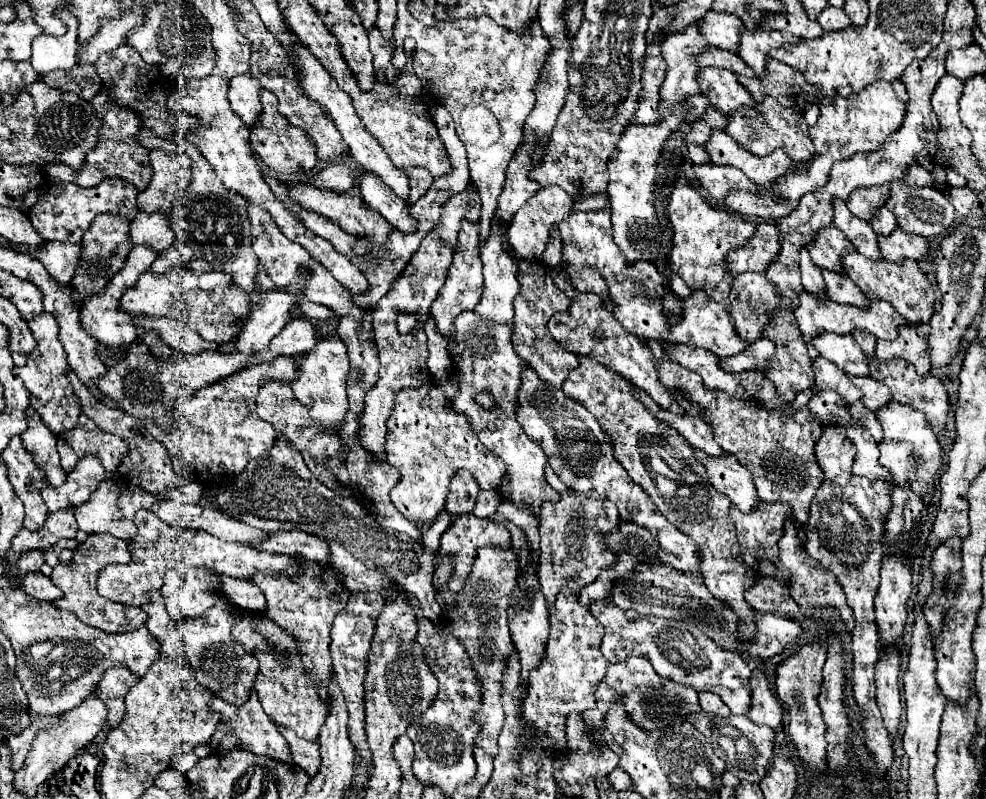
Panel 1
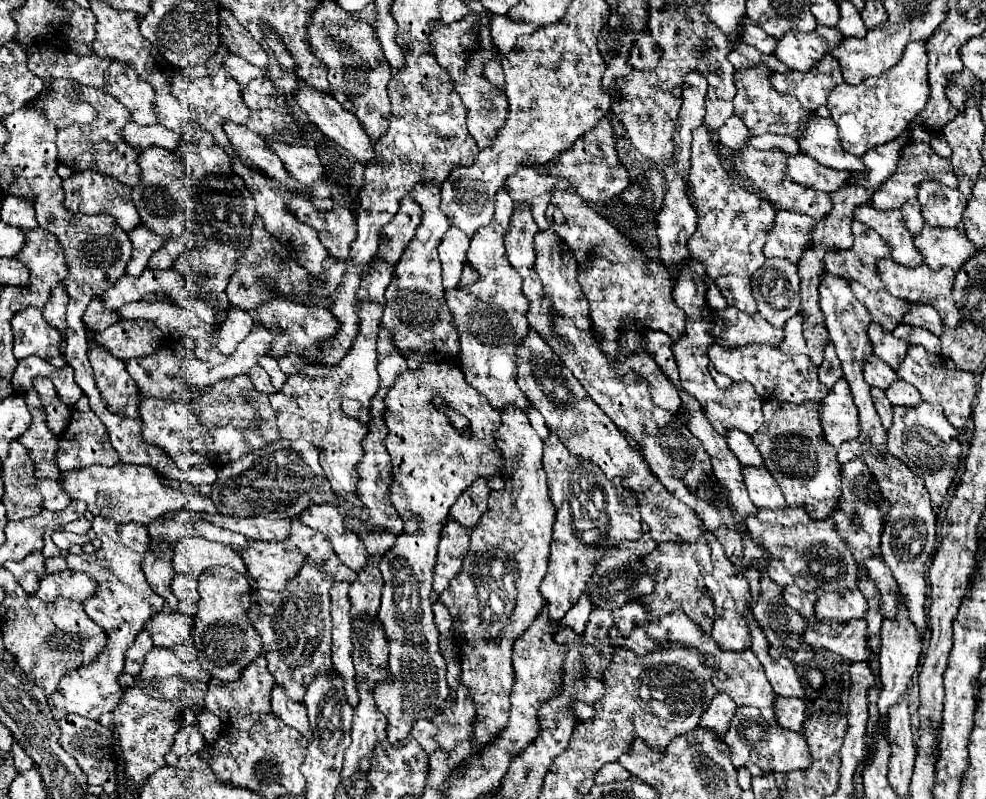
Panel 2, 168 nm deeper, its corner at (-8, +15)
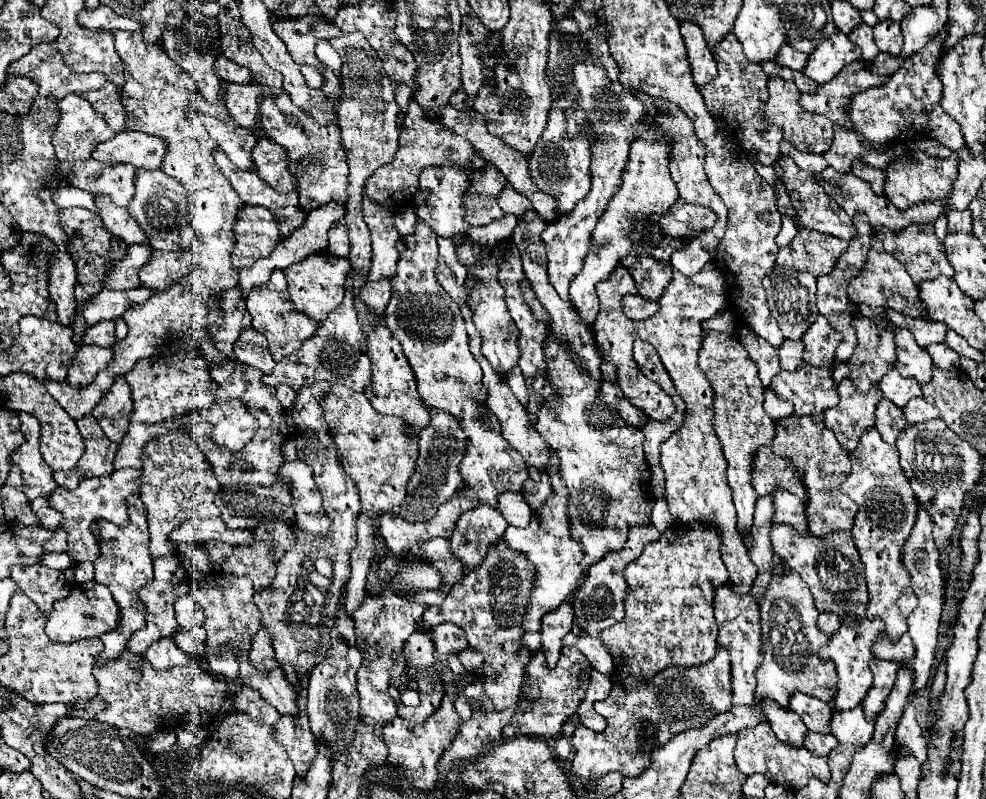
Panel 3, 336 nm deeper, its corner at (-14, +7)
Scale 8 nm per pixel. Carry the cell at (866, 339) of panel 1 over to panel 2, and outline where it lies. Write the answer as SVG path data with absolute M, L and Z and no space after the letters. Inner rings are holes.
M857 281L849 283L853 289L853 295L857 295L859 301L865 303L869 309L873 321L881 323L885 331L893 331L897 325L903 323L903 315L909 311L909 305L885 291L869 291Z

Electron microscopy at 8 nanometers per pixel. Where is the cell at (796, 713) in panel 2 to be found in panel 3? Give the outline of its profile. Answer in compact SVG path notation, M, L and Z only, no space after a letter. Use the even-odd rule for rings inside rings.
M807 731L805 747L815 755L827 755L831 749L837 747L837 739L831 733L813 733Z

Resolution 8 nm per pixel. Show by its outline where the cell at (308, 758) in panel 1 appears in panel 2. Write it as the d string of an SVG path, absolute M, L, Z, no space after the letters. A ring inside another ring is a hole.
M275 685L271 689L271 711L289 727L301 731L305 737L309 737L309 721L305 717L305 705L291 701L281 685Z

